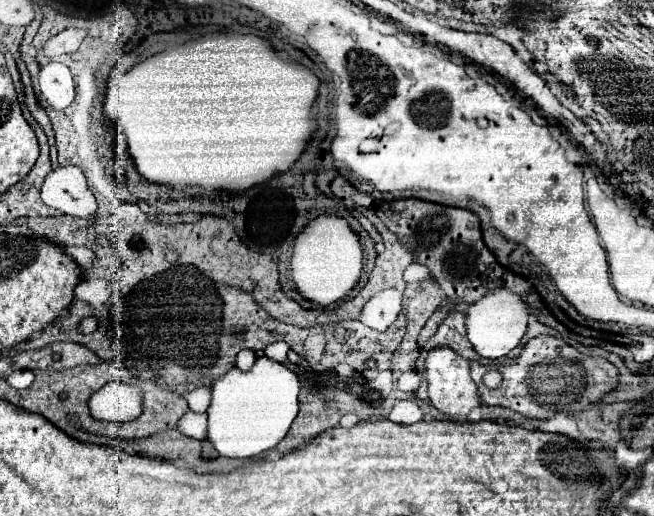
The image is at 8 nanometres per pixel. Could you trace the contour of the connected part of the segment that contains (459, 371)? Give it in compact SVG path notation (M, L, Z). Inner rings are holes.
M434 347L428 351L426 361L426 379L428 379L428 399L430 403L440 409L446 415L458 415L460 421L466 421L468 413L480 405L480 397L476 393L476 385L470 377L468 361L462 359L454 349L450 347Z

